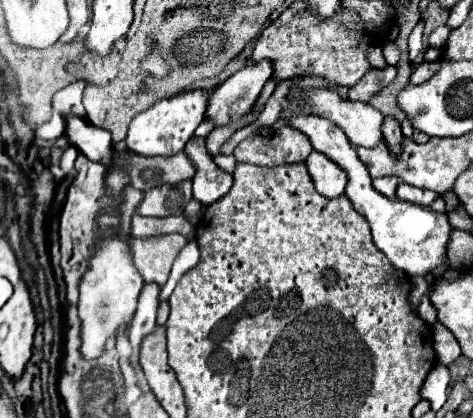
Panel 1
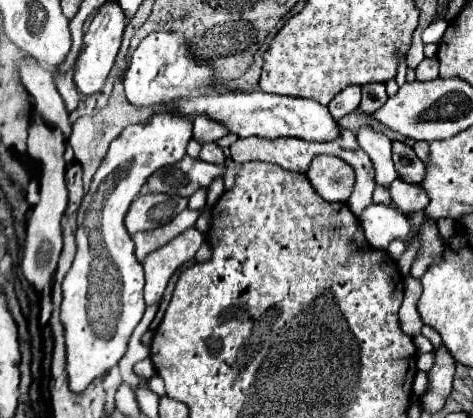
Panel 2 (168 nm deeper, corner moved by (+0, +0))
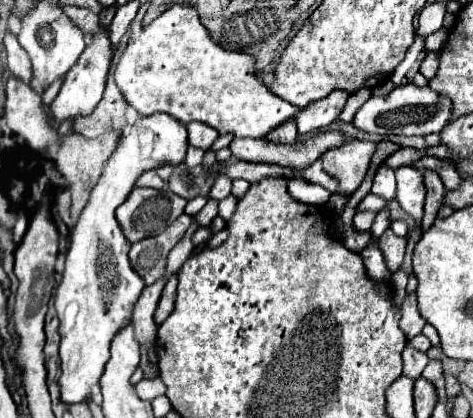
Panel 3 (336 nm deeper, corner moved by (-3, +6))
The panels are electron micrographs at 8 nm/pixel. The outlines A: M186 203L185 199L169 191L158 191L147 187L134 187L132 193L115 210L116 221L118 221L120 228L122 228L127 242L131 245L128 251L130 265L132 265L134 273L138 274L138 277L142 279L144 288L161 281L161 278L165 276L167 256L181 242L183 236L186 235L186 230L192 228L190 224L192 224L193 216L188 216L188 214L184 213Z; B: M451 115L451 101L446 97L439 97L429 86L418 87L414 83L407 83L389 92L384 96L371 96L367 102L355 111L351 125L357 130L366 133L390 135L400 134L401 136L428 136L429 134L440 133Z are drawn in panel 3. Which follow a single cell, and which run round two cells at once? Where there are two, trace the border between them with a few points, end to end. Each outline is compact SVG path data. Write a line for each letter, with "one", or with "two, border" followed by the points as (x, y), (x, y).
A: two, border (183, 213), (176, 217), (160, 233), (135, 241), (131, 245)
B: one

